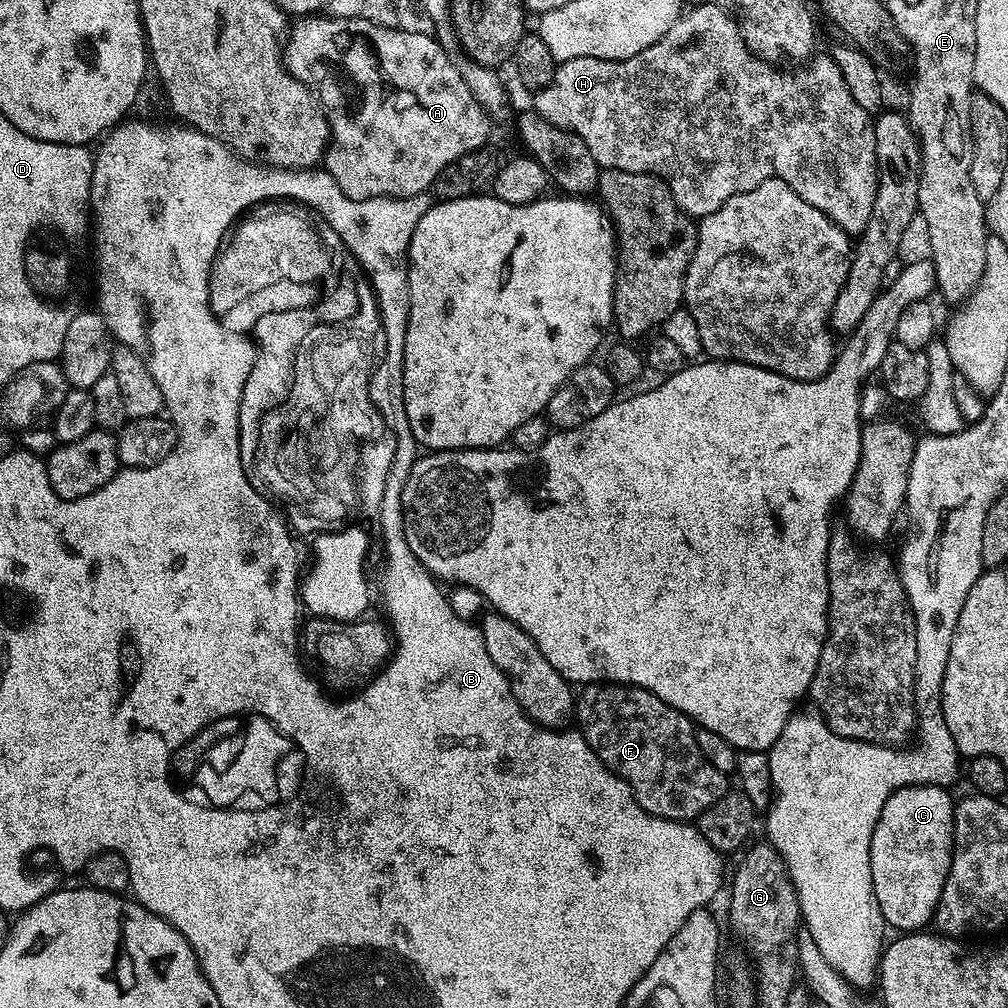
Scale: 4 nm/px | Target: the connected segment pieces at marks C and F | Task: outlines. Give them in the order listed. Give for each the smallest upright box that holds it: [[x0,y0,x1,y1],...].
[[870,783,954,930],[574,684,729,822]]

